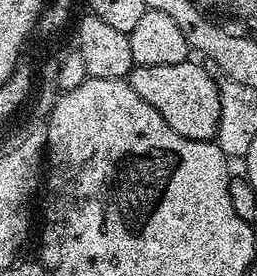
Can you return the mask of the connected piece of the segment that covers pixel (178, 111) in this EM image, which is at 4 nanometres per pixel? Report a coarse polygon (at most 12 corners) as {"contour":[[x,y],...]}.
{"contour":[[205,65],[135,66],[133,92],[173,132],[219,133],[219,84]]}

